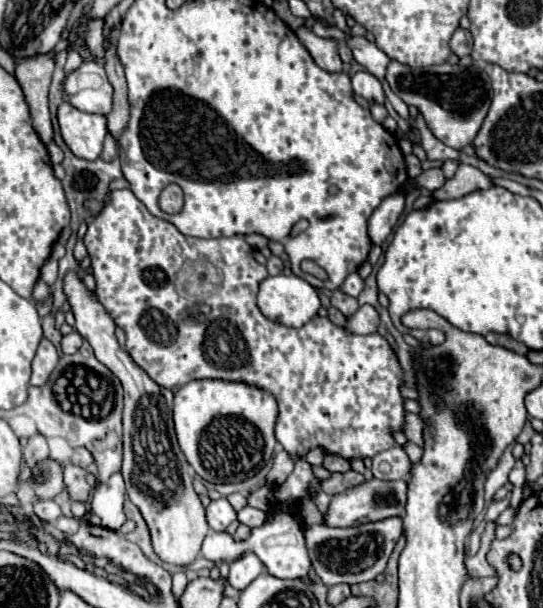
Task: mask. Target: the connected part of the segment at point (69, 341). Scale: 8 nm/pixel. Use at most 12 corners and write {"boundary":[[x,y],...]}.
{"boundary":[[73,330],[63,336],[63,354],[75,354],[83,338]]}

